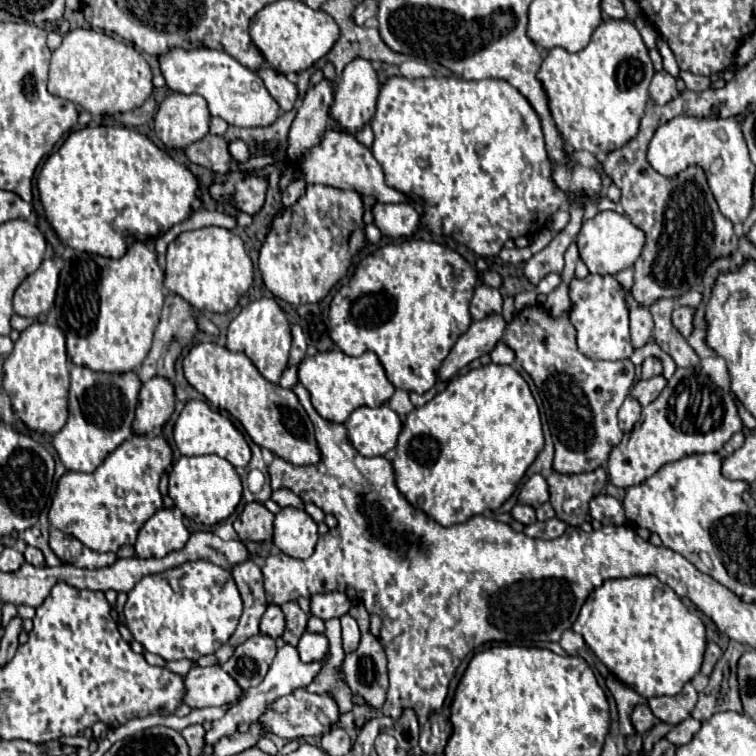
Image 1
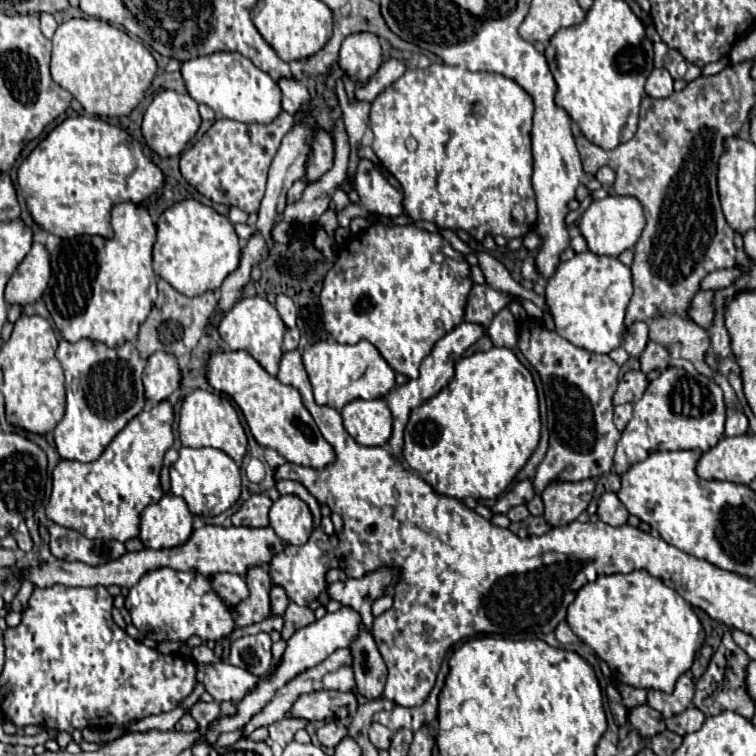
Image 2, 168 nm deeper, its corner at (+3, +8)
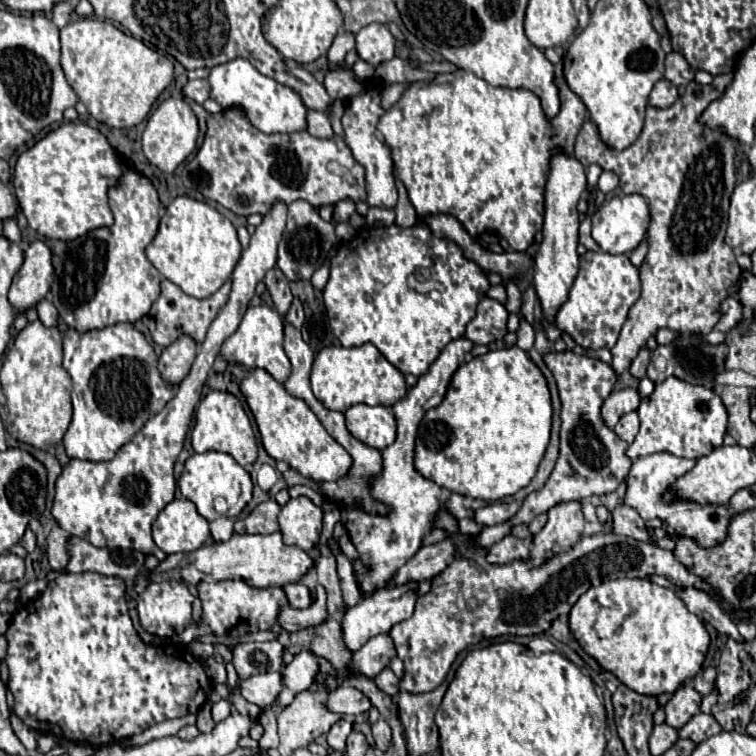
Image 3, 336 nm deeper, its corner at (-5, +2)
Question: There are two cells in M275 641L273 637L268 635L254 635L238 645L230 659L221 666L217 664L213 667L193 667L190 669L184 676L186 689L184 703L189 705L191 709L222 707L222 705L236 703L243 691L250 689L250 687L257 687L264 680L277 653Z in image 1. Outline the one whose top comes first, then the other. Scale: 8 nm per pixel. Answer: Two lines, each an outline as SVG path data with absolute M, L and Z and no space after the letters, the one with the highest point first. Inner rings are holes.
M258 634L236 647L230 659L221 665L243 691L257 687L264 680L277 653L275 639Z
M193 667L184 676L184 703L191 709L222 707L236 703L243 693L240 685L222 667Z

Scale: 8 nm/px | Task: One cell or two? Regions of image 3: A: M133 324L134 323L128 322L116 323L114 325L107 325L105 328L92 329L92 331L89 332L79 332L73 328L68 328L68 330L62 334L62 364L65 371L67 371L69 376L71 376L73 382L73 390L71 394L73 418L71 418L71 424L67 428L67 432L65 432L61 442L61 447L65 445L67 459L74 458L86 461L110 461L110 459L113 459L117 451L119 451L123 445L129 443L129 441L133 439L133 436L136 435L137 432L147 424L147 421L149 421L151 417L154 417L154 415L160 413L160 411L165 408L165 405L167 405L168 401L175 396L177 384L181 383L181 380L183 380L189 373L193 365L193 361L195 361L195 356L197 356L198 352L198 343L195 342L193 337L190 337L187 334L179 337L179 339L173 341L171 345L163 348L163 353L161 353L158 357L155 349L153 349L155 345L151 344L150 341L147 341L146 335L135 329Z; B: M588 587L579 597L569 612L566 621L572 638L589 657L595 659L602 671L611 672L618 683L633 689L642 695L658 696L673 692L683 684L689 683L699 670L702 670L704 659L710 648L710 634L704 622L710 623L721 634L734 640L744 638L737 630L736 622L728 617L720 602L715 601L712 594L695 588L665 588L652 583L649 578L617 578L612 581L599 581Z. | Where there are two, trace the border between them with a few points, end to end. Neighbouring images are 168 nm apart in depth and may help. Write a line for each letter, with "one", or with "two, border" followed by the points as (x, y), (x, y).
A: two, border (159, 357), (157, 366), (160, 374), (175, 386)
B: two, border (674, 589), (674, 592), (686, 608), (704, 621)

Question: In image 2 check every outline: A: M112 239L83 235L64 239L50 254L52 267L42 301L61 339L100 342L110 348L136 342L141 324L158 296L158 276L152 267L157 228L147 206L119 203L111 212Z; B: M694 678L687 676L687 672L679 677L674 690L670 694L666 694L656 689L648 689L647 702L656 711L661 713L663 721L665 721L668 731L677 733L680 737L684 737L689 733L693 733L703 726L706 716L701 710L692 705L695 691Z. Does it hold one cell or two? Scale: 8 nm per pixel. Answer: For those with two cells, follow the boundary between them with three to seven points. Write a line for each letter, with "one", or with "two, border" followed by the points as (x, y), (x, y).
A: one
B: two, border (691, 704), (680, 713), (669, 716), (664, 720)

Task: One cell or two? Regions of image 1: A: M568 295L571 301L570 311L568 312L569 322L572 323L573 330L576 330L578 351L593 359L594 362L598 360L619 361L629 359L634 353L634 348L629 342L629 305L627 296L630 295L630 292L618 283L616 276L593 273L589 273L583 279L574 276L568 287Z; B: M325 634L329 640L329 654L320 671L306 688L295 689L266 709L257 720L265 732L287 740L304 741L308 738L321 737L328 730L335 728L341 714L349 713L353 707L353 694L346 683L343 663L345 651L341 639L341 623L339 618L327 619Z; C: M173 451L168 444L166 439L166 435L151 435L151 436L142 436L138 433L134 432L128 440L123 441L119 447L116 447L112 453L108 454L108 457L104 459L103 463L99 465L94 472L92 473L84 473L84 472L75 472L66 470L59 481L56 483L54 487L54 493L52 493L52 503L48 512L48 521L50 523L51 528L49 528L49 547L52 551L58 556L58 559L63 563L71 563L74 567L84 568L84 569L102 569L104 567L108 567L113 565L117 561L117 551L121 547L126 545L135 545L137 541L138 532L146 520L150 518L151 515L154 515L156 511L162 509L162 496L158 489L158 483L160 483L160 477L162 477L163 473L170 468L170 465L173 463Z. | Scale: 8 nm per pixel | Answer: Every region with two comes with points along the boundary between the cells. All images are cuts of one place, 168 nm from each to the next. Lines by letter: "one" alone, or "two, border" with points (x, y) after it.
A: one
B: two, border (304, 688), (318, 694), (330, 695), (341, 713)
C: two, border (51, 527), (54, 526), (67, 534), (71, 534), (86, 546), (98, 552), (116, 552)

